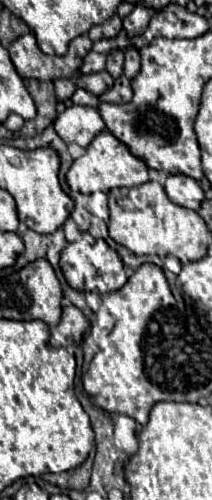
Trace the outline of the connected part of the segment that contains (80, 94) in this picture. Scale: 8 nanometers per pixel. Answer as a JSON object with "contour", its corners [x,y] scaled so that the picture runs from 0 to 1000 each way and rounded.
{"contour":[[[382,174],[354,178],[354,186],[335,190],[335,202],[344,202],[354,210],[410,210],[410,214],[458,214],[458,210],[467,210],[458,192],[420,186],[410,178],[382,178]]]}

